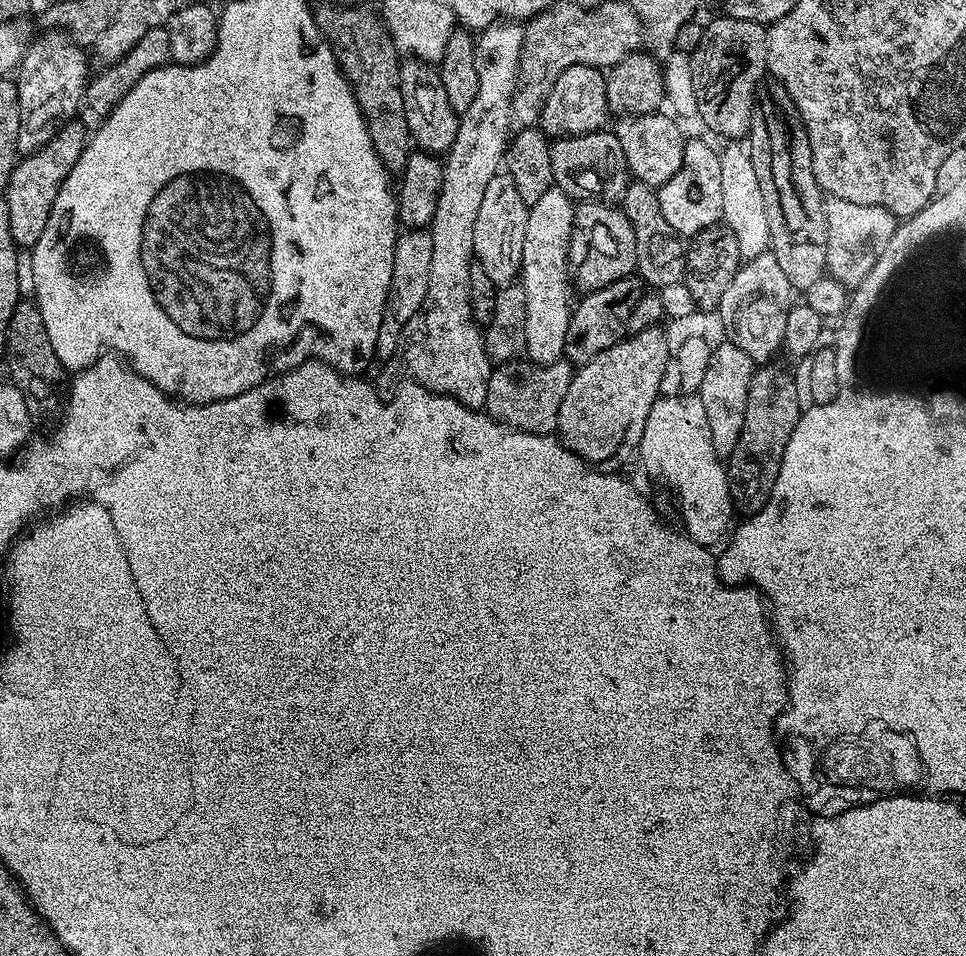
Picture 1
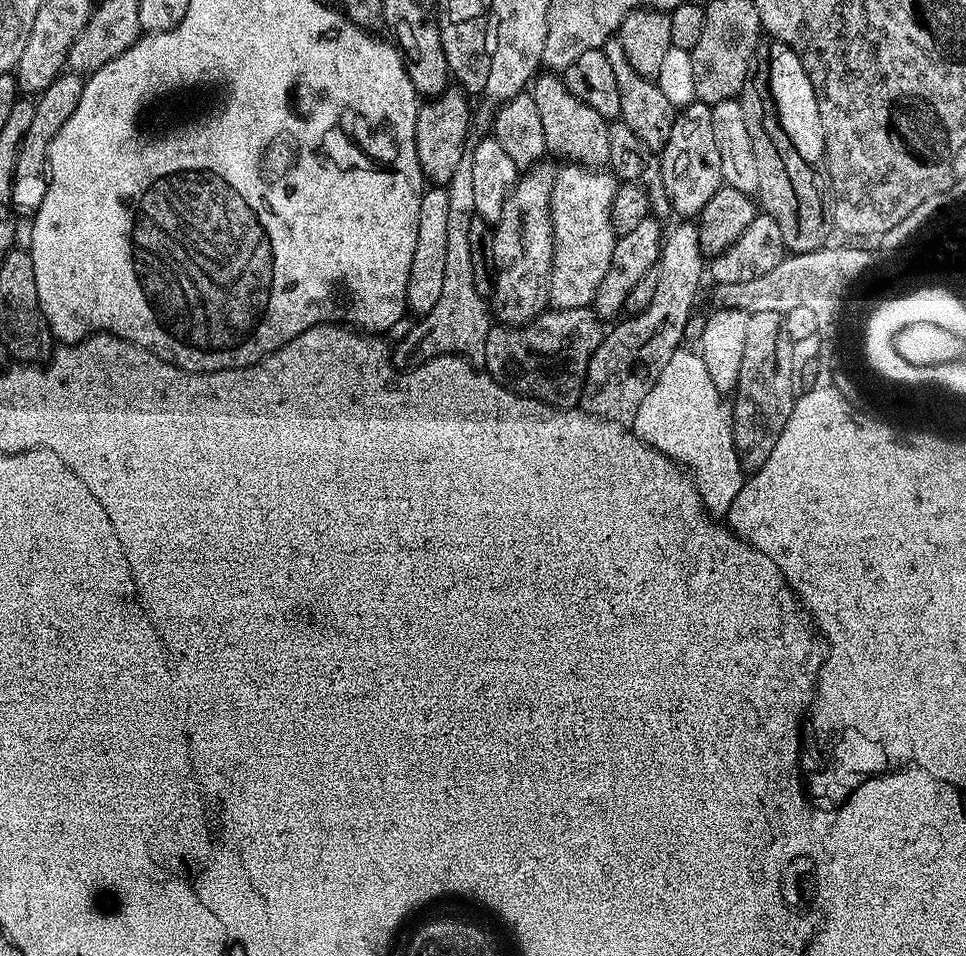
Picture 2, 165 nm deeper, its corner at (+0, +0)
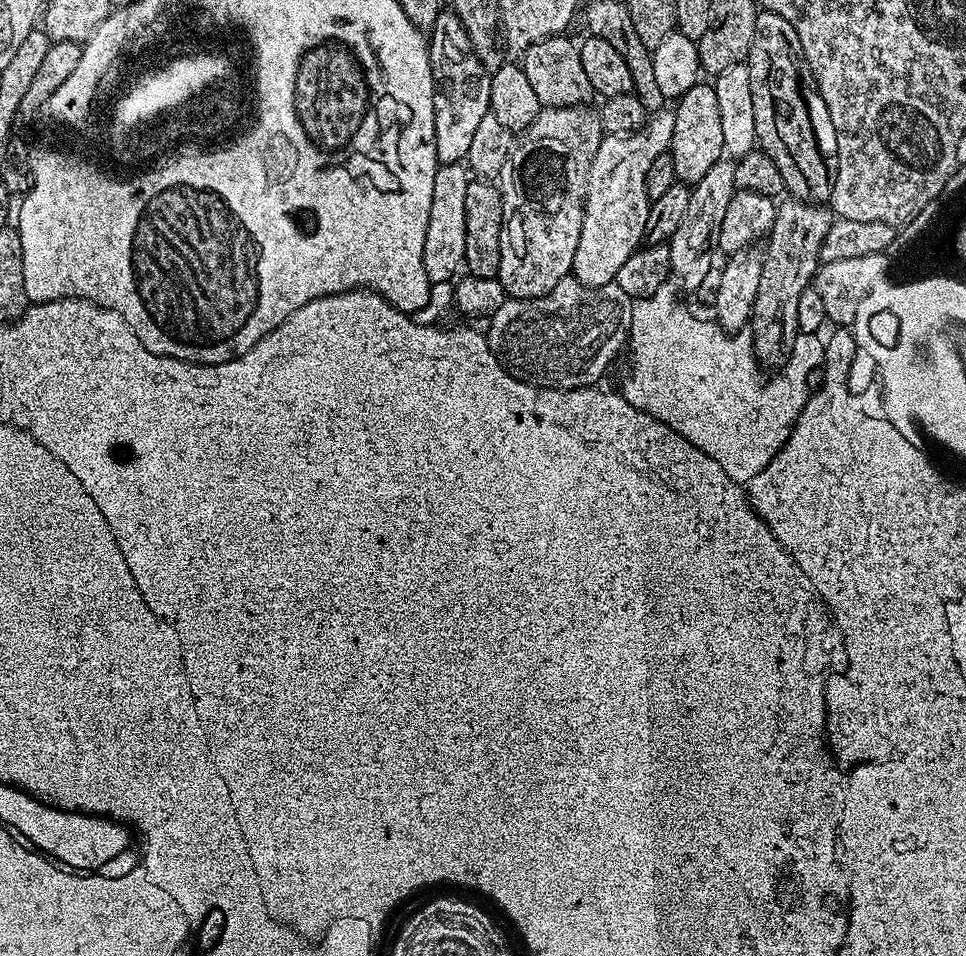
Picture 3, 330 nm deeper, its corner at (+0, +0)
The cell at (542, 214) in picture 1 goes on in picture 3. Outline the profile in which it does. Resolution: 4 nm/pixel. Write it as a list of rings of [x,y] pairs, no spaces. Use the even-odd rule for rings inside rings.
[[[665,106],[653,111],[636,131],[608,134],[601,139],[598,154],[590,162],[582,234],[578,238],[578,250],[574,250],[571,275],[578,282],[591,288],[613,283],[626,258],[641,247],[650,203],[646,170],[650,170],[654,158],[669,151],[675,117],[675,111]]]

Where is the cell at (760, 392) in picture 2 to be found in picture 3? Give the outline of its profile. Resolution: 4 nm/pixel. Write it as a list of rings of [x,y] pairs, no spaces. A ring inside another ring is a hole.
[[[791,198],[779,201],[774,226],[766,237],[768,249],[762,252],[762,275],[758,277],[758,294],[754,298],[750,321],[754,354],[765,369],[775,364],[776,367],[783,365],[792,352],[800,332],[798,297],[813,283],[820,260],[820,243],[830,230],[833,219],[831,207],[824,204],[807,204]]]

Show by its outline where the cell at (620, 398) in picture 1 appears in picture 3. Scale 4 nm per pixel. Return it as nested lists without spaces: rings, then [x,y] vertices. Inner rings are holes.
[[[722,158],[697,184],[691,185],[690,206],[686,206],[686,214],[674,230],[671,240],[667,241],[670,250],[670,266],[672,276],[684,279],[688,288],[696,288],[708,276],[712,268],[712,255],[717,255],[722,230],[722,218],[726,215],[726,206],[730,206],[730,198],[738,190],[734,182],[735,163],[731,159]]]

